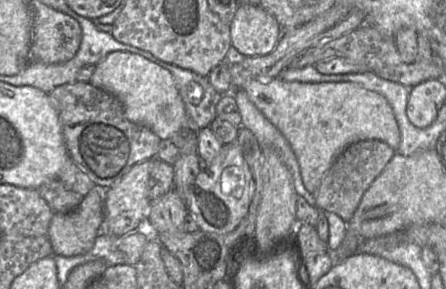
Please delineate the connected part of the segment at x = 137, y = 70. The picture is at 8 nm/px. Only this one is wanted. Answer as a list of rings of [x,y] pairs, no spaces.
[[[125,51],[109,53],[96,65],[89,83],[114,95],[121,102],[129,121],[149,128],[161,140],[190,129],[184,102],[172,74],[141,55]]]

